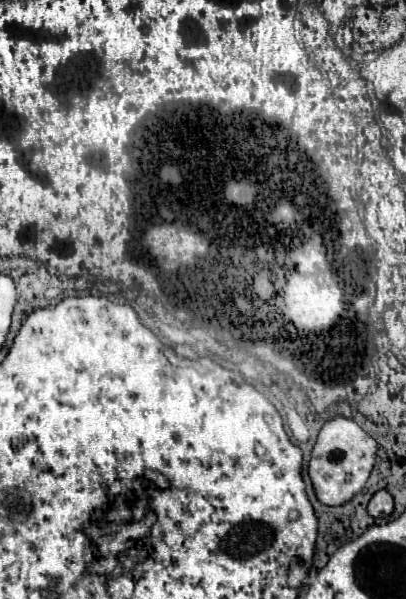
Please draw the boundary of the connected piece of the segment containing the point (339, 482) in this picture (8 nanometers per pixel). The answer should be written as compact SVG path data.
M335 417L327 421L319 431L307 469L317 499L325 505L343 505L345 501L353 499L365 487L365 481L371 475L371 469L375 465L375 453L375 439L369 437L355 421L345 417Z

